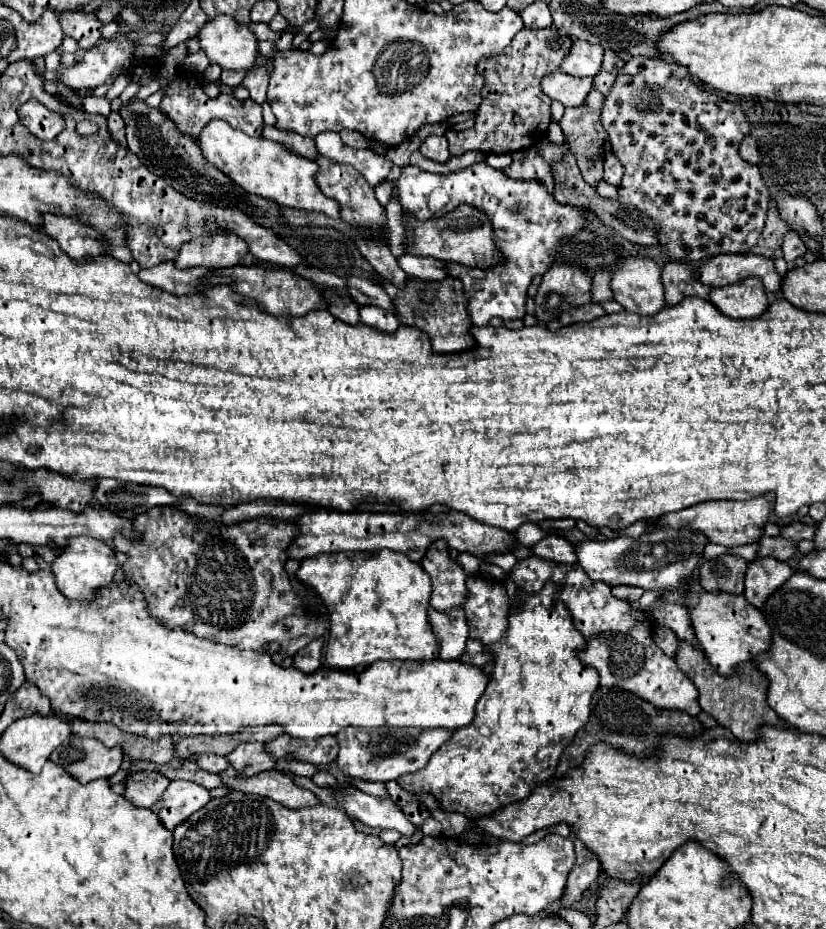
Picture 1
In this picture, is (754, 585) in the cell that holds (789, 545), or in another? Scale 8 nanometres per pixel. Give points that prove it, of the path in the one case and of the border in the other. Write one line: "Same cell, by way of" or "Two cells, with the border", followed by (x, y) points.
Two cells, with the border (756, 559), (765, 559), (768, 557), (773, 557), (774, 559), (780, 560), (781, 562), (786, 562)

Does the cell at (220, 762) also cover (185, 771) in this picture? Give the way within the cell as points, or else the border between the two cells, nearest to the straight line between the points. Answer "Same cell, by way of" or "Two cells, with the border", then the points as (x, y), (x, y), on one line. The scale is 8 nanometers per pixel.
Two cells, with the border (192, 759), (201, 768), (204, 768), (209, 772), (220, 774)

